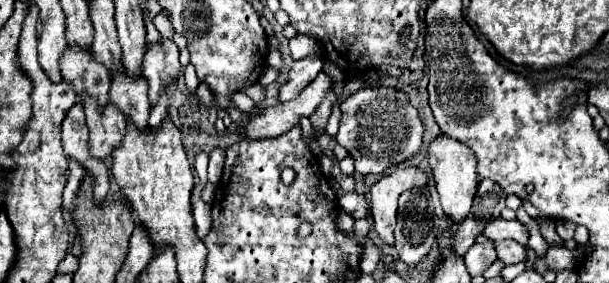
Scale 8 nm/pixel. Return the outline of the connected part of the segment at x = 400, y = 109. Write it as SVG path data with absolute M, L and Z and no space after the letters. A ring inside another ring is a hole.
M361 88L343 104L343 118L337 132L337 142L355 158L359 174L383 174L391 166L415 156L421 148L423 122L407 96L395 88Z

